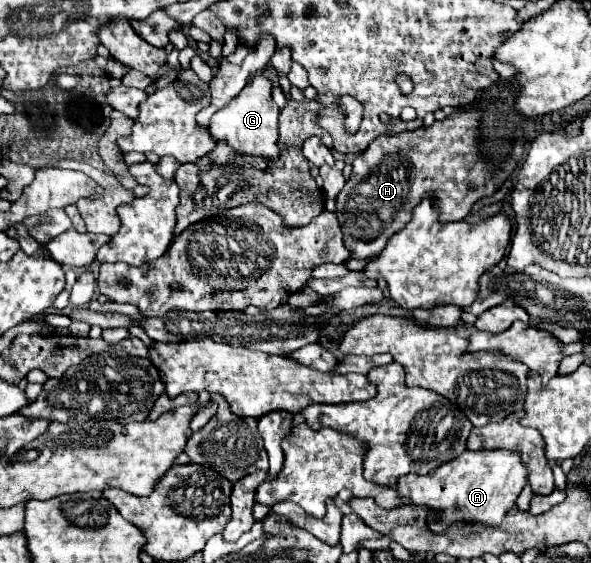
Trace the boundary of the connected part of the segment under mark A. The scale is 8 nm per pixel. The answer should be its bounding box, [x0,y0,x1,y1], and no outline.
[395,450,527,534]

